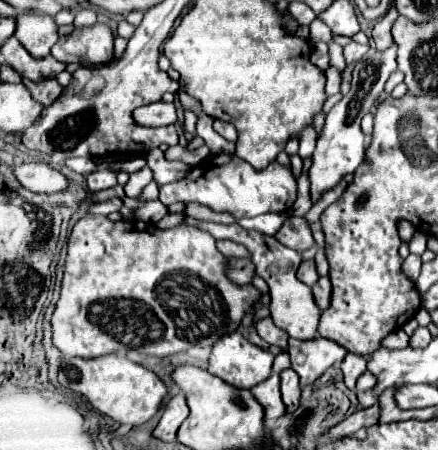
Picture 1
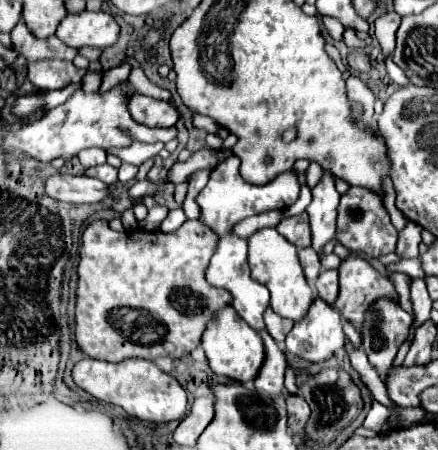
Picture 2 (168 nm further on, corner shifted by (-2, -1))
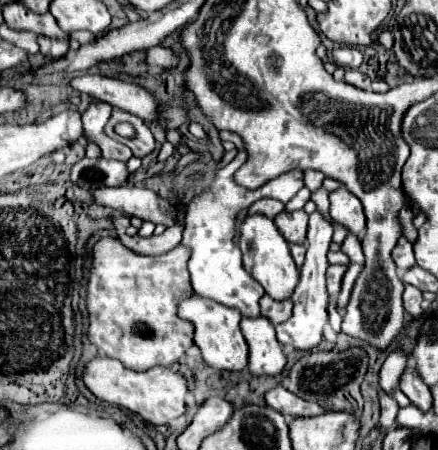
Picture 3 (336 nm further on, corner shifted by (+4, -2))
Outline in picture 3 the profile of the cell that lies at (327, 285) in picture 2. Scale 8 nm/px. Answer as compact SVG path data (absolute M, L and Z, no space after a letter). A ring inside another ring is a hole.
M332 264L328 268L326 278L328 278L328 294L330 296L338 296L340 286L342 286L342 278L344 278L344 272L346 272L346 266L342 266L342 264Z

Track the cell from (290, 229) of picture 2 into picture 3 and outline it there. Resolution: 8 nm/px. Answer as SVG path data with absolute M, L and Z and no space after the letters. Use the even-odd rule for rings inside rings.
M304 210L298 212L280 212L274 222L278 224L280 232L288 242L304 242L306 240L306 228L308 228L308 214Z

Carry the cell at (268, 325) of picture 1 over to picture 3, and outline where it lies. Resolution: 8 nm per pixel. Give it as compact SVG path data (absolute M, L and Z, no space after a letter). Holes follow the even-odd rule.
M268 294L262 296L260 300L260 312L262 316L266 316L274 326L280 322L286 322L292 316L292 300L274 300Z

